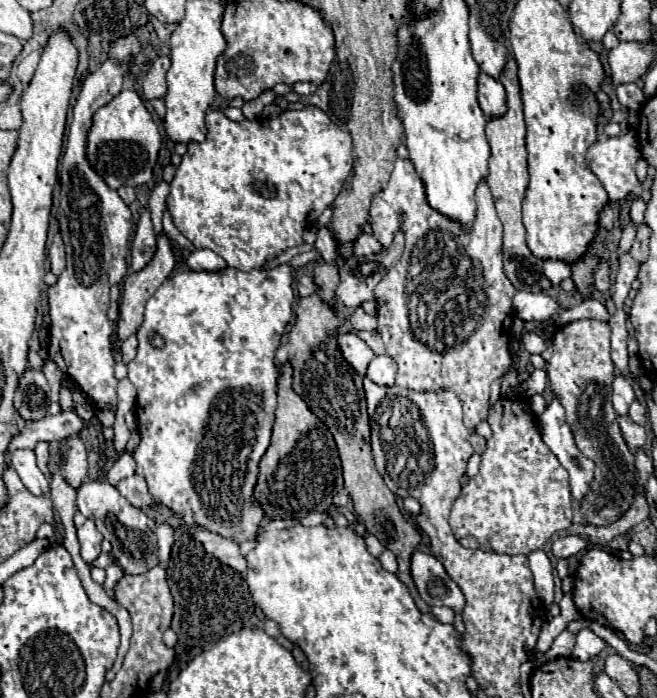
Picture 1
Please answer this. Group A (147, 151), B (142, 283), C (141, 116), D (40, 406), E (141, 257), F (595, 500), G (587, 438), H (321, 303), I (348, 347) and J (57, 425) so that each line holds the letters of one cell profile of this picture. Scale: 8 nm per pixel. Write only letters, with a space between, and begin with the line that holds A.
A C
B
D
E
F G
H
I
J

